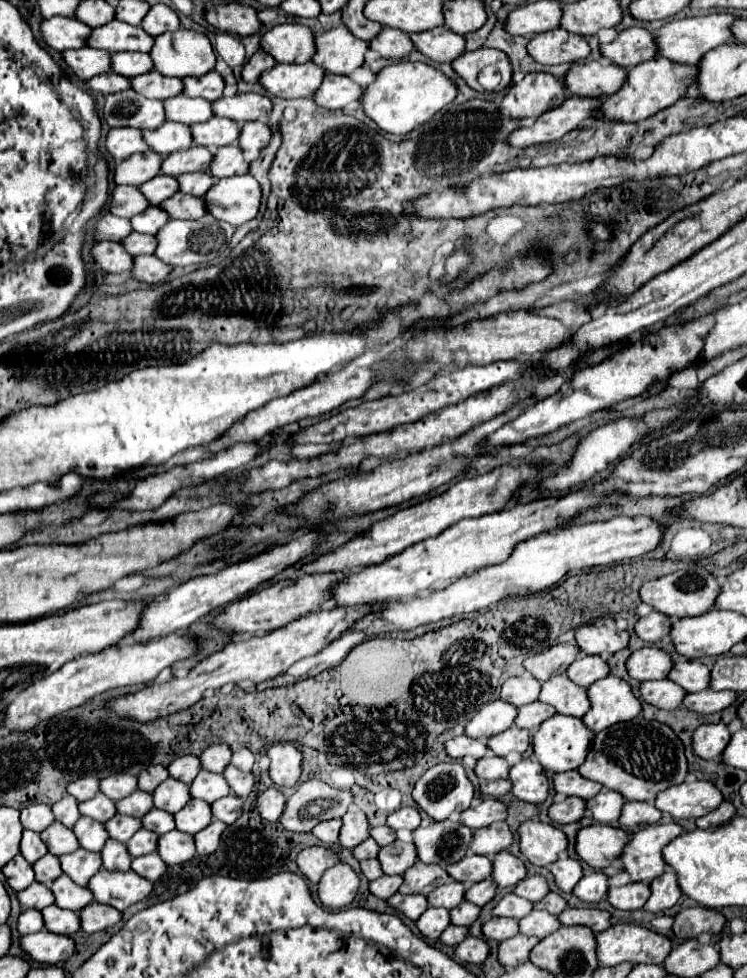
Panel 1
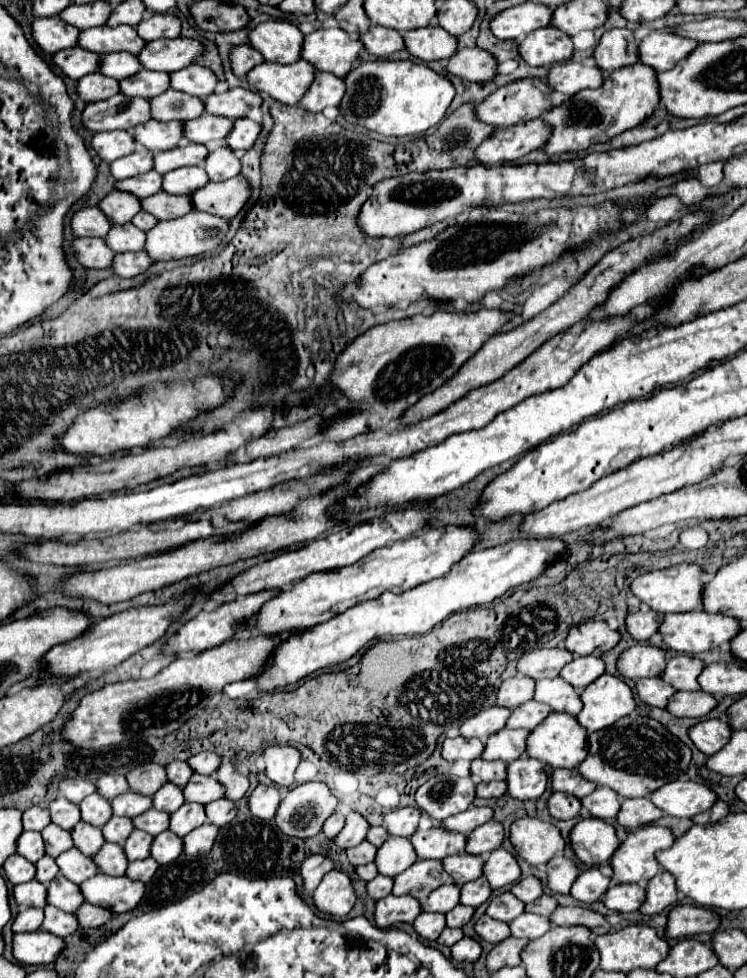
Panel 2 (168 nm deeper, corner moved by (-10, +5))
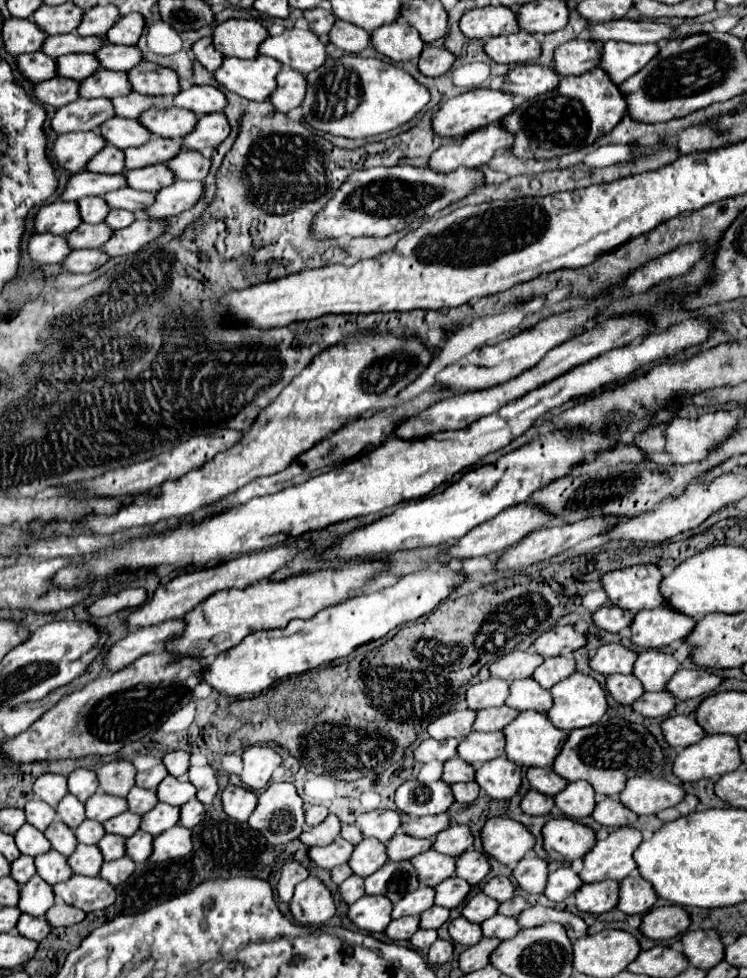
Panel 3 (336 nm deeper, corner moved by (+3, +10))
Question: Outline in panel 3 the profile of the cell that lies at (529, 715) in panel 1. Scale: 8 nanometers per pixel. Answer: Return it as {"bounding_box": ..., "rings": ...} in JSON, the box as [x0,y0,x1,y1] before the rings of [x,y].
{"bounding_box":[474,705,520,731],"rings":[[[502,705],[502,707],[492,707],[492,709],[482,709],[478,711],[478,717],[476,717],[476,725],[474,729],[476,731],[500,731],[504,729],[512,719],[516,719],[520,715],[518,709],[512,709],[508,705]]]}

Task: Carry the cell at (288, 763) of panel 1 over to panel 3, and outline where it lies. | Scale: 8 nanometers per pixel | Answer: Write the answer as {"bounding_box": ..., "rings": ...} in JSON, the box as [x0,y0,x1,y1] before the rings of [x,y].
{"bounding_box":[240,745,282,789],"rings":[[[254,745],[244,749],[242,759],[244,759],[244,771],[240,777],[244,781],[244,787],[250,789],[266,787],[274,769],[282,763],[282,757],[266,745]]]}

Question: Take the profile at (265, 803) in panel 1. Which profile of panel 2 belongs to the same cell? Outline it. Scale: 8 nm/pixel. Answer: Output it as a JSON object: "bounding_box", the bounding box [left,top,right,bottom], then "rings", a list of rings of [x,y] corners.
{"bounding_box":[247,786,281,820],"rings":[[[257,786],[251,792],[247,806],[249,806],[251,814],[257,816],[259,820],[271,820],[275,816],[279,802],[281,802],[281,796],[275,786]]]}

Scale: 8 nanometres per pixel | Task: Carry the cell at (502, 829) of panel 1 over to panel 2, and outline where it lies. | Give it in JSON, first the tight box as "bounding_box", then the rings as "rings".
{"bounding_box":[465,820,505,856],"rings":[[[489,820],[467,836],[465,852],[473,854],[473,856],[487,856],[491,850],[501,846],[503,834],[505,834],[503,826],[495,820]]]}

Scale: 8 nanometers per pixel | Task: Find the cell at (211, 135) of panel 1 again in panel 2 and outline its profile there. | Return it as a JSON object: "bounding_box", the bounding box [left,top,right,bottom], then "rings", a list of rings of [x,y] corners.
{"bounding_box":[183,114,233,144],"rings":[[[201,114],[199,118],[185,120],[183,138],[187,142],[205,144],[209,140],[223,140],[231,128],[233,128],[233,122],[229,122],[229,118],[217,118],[211,114]]]}

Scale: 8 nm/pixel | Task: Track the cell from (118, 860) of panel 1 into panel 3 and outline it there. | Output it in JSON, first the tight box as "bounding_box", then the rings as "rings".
{"bounding_box":[68,845,104,877],"rings":[[[78,845],[76,851],[68,857],[68,863],[70,863],[74,873],[94,877],[100,873],[104,857],[100,855],[98,845]]]}

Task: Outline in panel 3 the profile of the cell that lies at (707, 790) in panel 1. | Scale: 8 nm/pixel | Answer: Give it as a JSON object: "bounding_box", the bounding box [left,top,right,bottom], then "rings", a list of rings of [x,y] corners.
{"bounding_box":[620,777,686,815],"rings":[[[634,777],[620,793],[620,801],[638,815],[660,813],[668,807],[678,805],[686,797],[686,791],[666,779],[656,777]]]}

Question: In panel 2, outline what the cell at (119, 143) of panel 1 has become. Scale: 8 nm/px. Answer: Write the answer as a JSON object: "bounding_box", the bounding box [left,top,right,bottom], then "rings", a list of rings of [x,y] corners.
{"bounding_box":[91,130,135,162],"rings":[[[113,130],[113,132],[101,132],[91,138],[91,148],[97,152],[97,156],[103,162],[113,162],[121,156],[127,156],[135,150],[133,136],[125,130]]]}

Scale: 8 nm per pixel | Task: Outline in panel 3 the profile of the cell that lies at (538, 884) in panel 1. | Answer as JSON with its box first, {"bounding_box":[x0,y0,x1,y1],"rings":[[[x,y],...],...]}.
{"bounding_box":[484,877,516,901],"rings":[[[494,877],[484,885],[484,893],[496,901],[508,901],[516,895],[516,887],[508,877]]]}

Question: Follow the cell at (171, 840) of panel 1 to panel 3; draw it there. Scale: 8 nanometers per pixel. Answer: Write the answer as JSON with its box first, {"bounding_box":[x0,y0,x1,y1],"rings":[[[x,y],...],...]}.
{"bounding_box":[126,831,154,863],"rings":[[[138,831],[136,835],[126,839],[126,855],[132,857],[136,863],[146,863],[150,859],[152,851],[154,851],[152,841],[154,841],[152,835],[148,835],[144,831]]]}

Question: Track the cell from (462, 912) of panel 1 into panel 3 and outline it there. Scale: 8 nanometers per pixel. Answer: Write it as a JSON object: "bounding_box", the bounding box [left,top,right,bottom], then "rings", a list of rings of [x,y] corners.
{"bounding_box":[420,905,450,929],"rings":[[[434,905],[432,909],[428,909],[428,911],[424,911],[420,915],[420,927],[424,927],[424,929],[438,929],[442,923],[448,921],[448,917],[450,917],[450,909]]]}

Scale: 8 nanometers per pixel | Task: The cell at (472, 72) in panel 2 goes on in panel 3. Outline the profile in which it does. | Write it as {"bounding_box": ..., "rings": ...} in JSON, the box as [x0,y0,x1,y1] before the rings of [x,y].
{"bounding_box":[418,47,456,77],"rings":[[[426,47],[418,59],[418,69],[420,73],[428,77],[440,77],[448,73],[448,69],[454,65],[456,55],[450,53],[448,49],[436,49],[436,47]]]}

